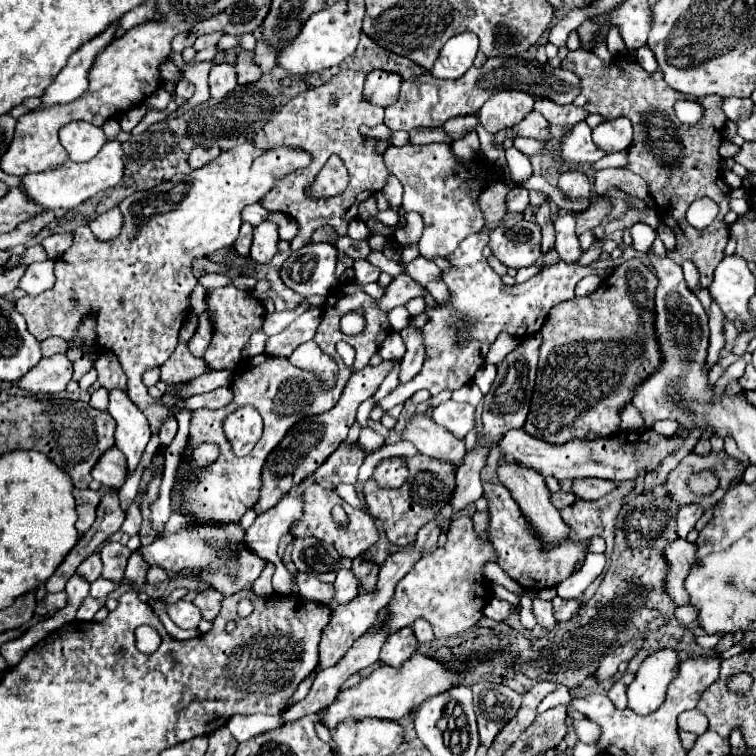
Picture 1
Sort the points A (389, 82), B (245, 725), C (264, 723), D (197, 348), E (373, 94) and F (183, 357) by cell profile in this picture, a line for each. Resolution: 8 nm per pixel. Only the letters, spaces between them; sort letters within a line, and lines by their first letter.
A E
B C
D
F

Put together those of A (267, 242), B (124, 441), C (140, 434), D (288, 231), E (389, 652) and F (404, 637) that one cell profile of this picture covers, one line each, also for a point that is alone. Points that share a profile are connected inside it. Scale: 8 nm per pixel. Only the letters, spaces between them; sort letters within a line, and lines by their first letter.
A
B C
D
E F

